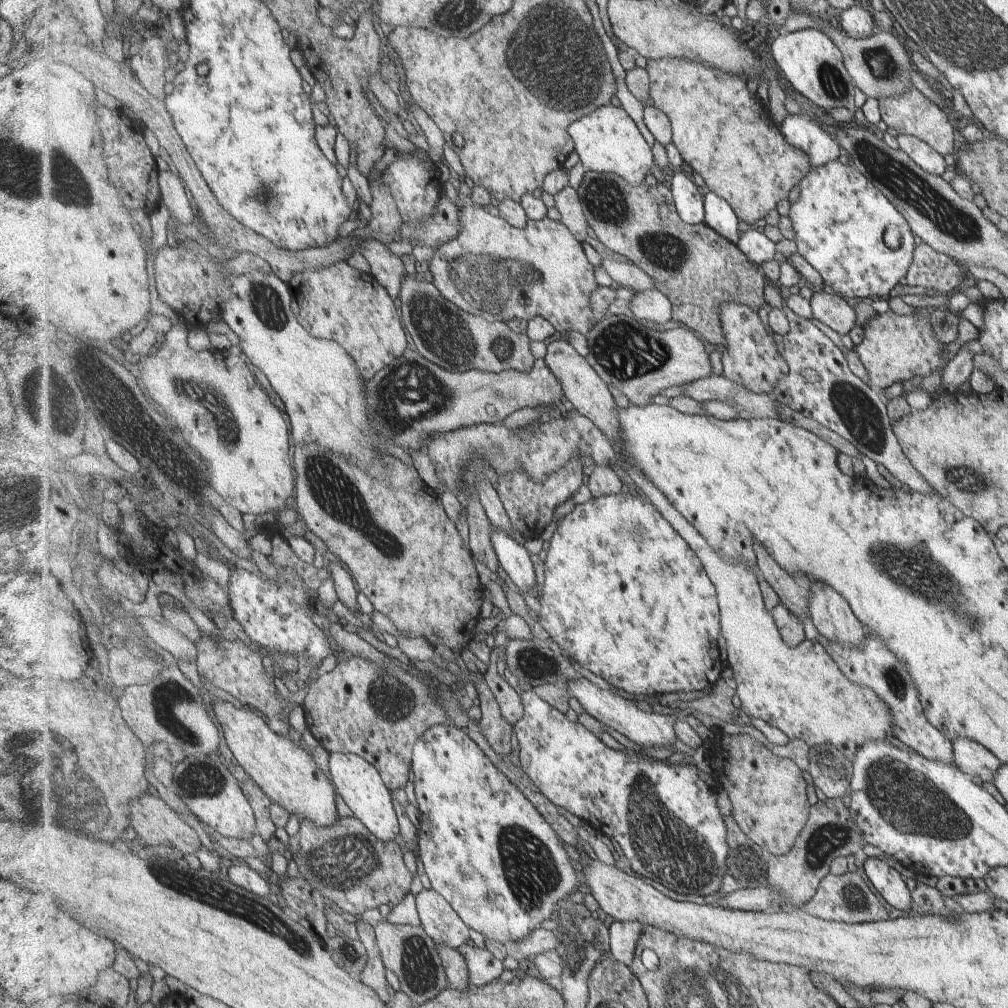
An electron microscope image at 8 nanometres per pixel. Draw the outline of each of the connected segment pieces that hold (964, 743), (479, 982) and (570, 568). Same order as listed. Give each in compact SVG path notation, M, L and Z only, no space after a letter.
M965 737L953 739L953 762L969 776L980 776L986 784L993 784L993 775L1002 762L984 745Z
M464 944L459 949L469 962L472 969L471 986L480 989L487 985L497 984L498 978L504 974L504 962L499 960L489 949L478 948L472 944Z
M634 491L628 494L596 497L586 504L580 504L559 523L547 544L548 557L545 561L545 582L541 591L541 610L539 622L562 649L570 654L572 660L582 667L608 681L608 683L635 695L665 695L675 692L698 692L716 686L726 667L724 644L722 640L722 614L720 614L719 595L716 586L706 574L701 557L692 549L680 532L666 519L661 510L652 502L641 498Z

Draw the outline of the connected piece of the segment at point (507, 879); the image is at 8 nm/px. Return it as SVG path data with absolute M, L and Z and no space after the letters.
M454 722L439 725L426 732L426 736L418 742L413 757L413 771L417 792L417 801L421 812L421 829L418 832L419 846L421 847L421 859L425 864L427 874L433 884L433 889L440 892L451 904L462 919L472 929L479 931L486 939L506 943L518 942L533 934L544 920L558 918L562 915L560 901L566 900L570 892L576 892L576 888L584 883L582 874L578 872L575 862L572 861L568 850L560 842L562 839L557 831L548 823L548 820L540 813L540 810L510 781L510 778L488 758L486 752L480 748L476 740Z

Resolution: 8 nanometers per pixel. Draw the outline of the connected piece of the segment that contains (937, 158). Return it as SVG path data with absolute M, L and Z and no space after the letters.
M896 136L897 148L901 149L919 168L932 175L942 174L946 169L946 162L936 150L926 142L915 137Z

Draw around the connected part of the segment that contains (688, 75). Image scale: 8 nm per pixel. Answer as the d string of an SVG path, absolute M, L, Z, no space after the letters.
M678 57L648 61L646 70L651 77L651 98L673 121L674 144L694 171L704 178L707 190L722 196L742 221L752 225L766 219L777 210L780 202L790 198L792 190L813 170L809 153L792 145L781 128L774 124L769 106L751 90L748 77Z

